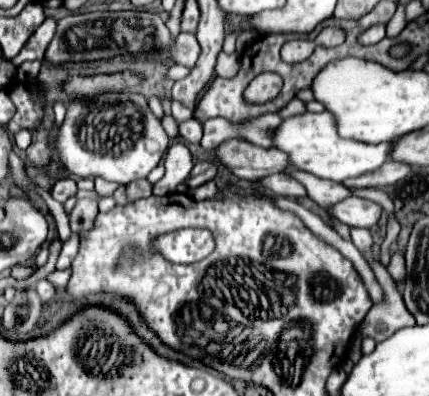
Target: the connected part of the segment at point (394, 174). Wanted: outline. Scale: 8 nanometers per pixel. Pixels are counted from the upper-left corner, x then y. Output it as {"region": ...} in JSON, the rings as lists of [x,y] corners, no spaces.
{"region":[[[387,161],[385,165],[381,165],[381,169],[373,171],[373,173],[365,173],[361,177],[349,179],[343,185],[349,189],[359,189],[359,187],[387,187],[387,185],[395,185],[397,181],[403,181],[409,175],[411,167],[401,163],[401,161]]]}

